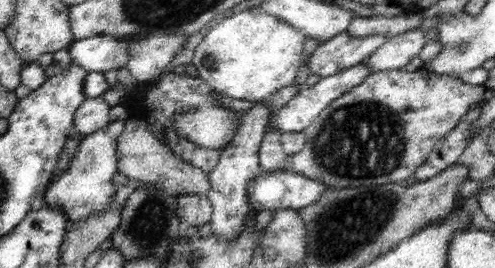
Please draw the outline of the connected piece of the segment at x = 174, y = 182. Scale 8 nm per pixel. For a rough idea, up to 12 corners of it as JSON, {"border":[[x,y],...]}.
{"border":[[129,117],[119,172],[171,195],[208,197],[208,173]]}

